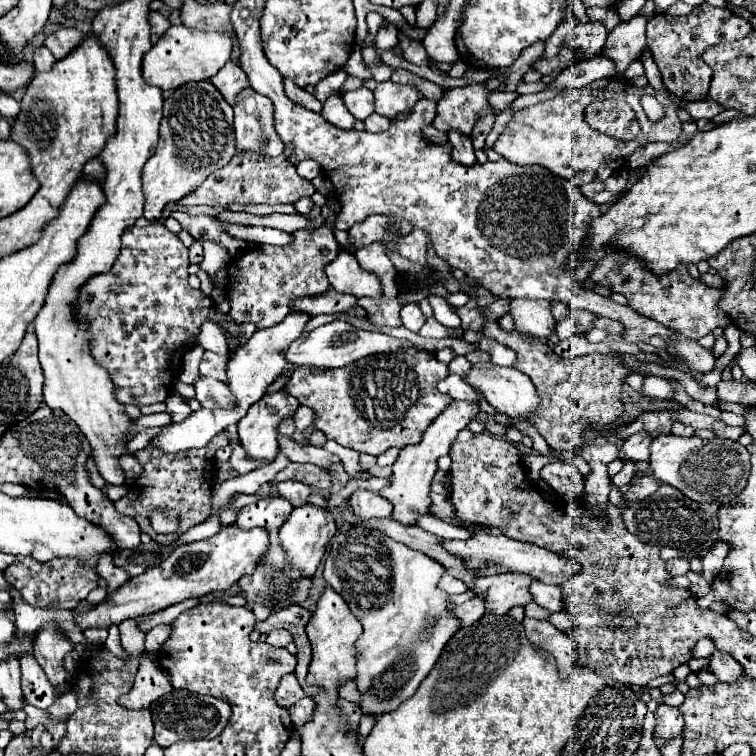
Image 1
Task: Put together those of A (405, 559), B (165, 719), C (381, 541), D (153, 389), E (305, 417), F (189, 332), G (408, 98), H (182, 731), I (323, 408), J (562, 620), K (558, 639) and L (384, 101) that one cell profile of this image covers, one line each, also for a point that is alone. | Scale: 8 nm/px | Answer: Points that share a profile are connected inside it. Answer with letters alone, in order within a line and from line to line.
A C
B H
D F
E
G L
I
J
K

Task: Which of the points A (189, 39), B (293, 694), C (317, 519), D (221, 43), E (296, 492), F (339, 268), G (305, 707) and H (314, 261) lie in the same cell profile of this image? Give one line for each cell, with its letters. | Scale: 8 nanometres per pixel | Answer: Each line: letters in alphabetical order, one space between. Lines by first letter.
A D
B
C
E
F
G
H

